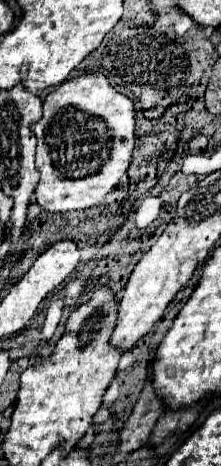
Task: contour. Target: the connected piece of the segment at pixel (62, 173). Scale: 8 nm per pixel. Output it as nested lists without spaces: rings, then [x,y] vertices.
[[[101,72],[71,78],[53,88],[43,100],[43,118],[33,122],[37,136],[37,168],[41,172],[35,198],[49,212],[69,212],[91,208],[115,188],[121,174],[127,172],[135,140],[135,108],[133,100],[117,92]]]

